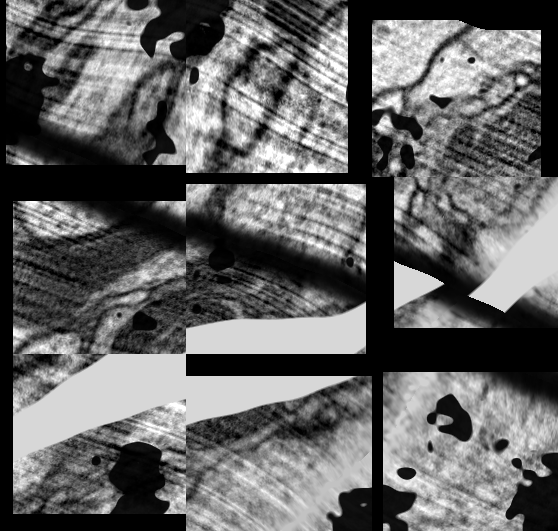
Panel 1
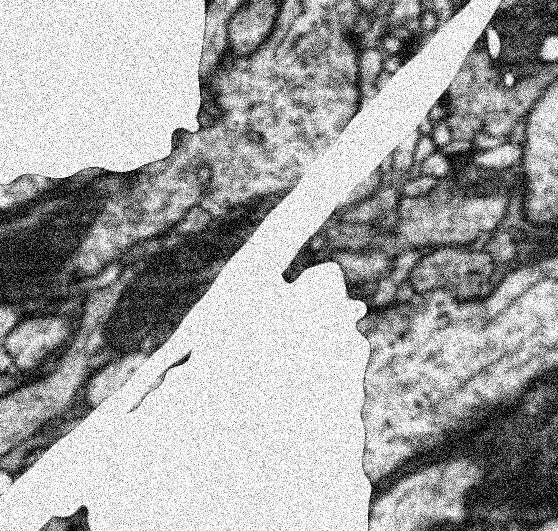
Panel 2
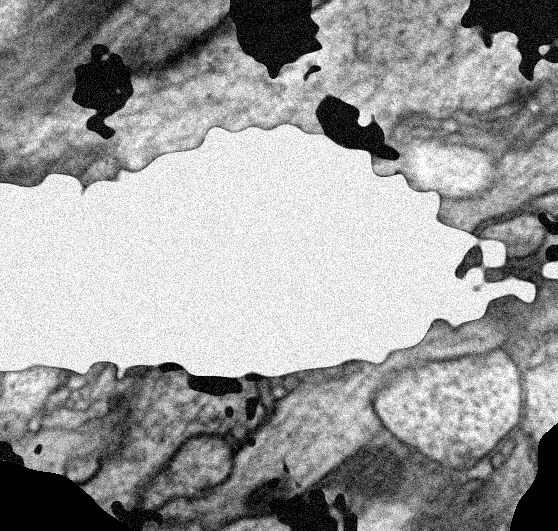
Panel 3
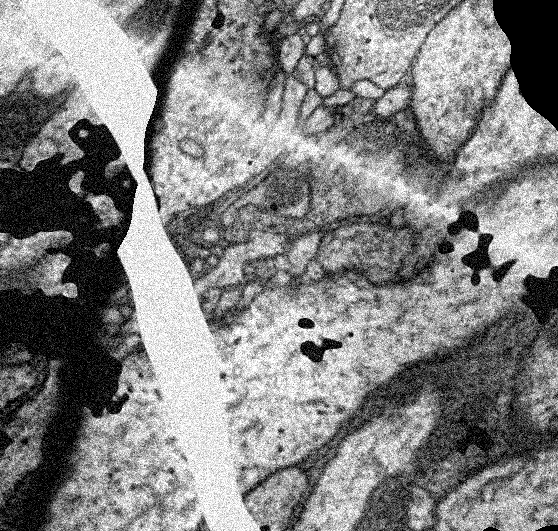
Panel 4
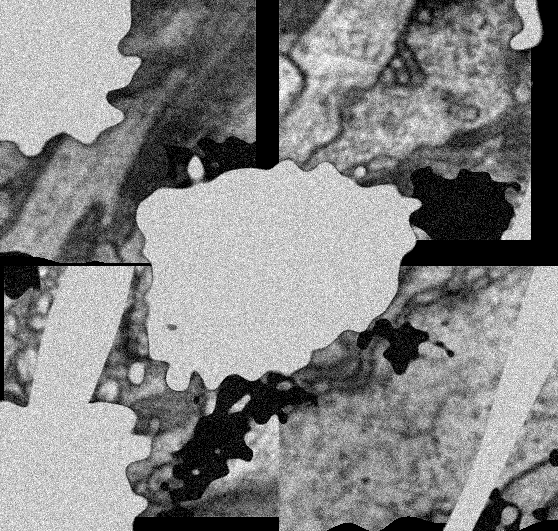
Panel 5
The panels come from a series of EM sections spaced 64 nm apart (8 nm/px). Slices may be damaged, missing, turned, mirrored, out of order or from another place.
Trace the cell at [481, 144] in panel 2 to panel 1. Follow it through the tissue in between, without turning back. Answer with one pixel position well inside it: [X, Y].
[533, 193]

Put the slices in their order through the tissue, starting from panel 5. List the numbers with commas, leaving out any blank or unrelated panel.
5, 3, 4, 2, 1

